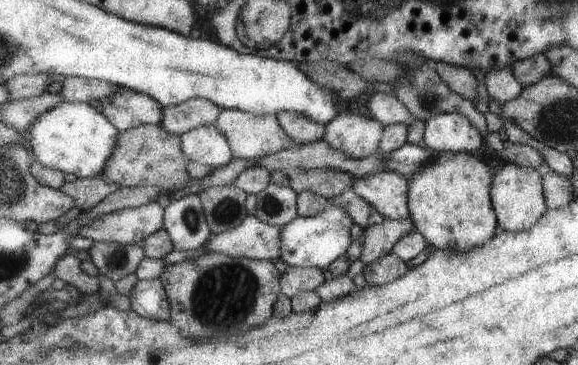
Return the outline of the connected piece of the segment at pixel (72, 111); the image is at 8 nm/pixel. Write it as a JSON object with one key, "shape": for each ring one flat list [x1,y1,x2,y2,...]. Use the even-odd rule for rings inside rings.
{"shape":[[89,102,61,103,45,113,29,130,32,149,39,163,47,167,74,173,79,178,99,177,105,173,109,159,119,147,122,131,103,111,97,111]]}

